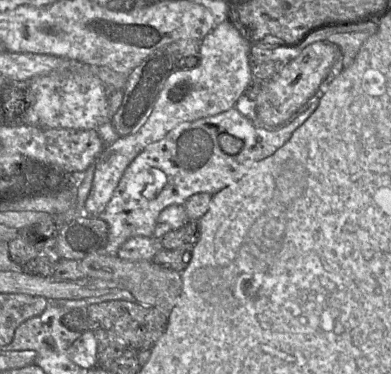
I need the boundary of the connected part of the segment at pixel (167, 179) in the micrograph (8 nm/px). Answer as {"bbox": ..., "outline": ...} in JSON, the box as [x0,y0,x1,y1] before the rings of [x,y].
{"bbox":[100,95,319,255],"outline":[[[314,95],[289,121],[278,127],[264,127],[243,116],[236,108],[178,124],[165,138],[148,145],[128,166],[112,198],[100,217],[109,227],[109,236],[104,252],[117,255],[119,248],[132,237],[153,237],[159,214],[170,205],[184,205],[186,200],[197,193],[211,196],[229,187],[245,175],[244,159],[263,160],[273,155],[316,110],[319,96]]]}

